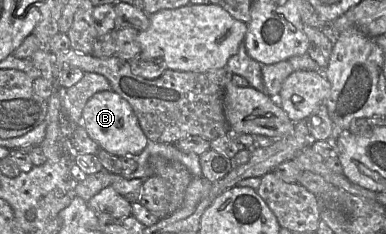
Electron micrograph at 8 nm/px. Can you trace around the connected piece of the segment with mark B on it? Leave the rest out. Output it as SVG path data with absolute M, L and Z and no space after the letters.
M113 90L97 92L88 100L81 125L100 148L116 156L138 156L149 142L131 105Z

